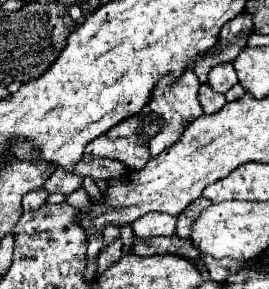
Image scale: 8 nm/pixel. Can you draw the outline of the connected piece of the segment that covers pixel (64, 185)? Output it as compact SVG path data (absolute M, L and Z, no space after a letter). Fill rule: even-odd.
M58 168L50 180L44 182L44 190L46 192L62 192L62 194L72 194L78 188L82 188L82 178L74 176L74 174L66 174L62 168Z

